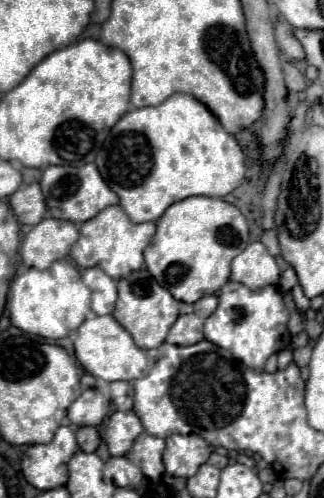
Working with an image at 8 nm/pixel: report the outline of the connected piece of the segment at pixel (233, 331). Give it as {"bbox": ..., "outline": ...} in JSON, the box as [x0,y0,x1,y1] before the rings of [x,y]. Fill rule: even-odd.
{"bbox":[205,282,291,370],"outline":[[[227,282],[219,290],[219,306],[205,320],[205,340],[229,350],[237,360],[253,370],[263,370],[267,358],[291,344],[287,338],[287,320],[289,310],[283,302],[283,296],[277,286],[265,286],[251,290],[237,282]]]}

